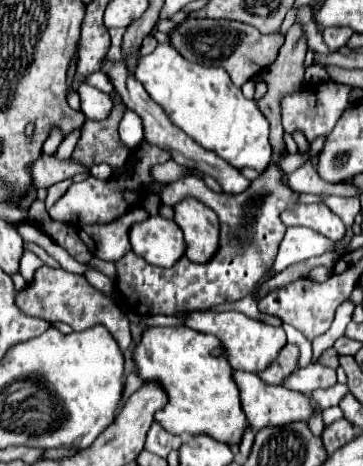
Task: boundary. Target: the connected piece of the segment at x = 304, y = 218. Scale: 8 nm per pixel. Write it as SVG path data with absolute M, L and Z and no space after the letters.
M297 203L295 209L285 209L281 213L281 221L285 223L285 227L309 227L321 235L325 235L331 241L339 241L345 235L345 225L343 221L333 215L325 203L313 203L313 205L301 205Z

